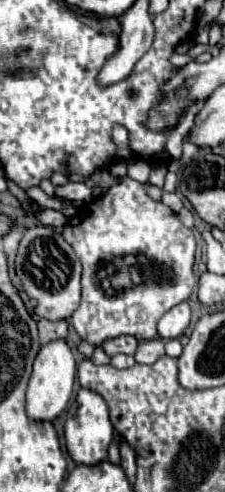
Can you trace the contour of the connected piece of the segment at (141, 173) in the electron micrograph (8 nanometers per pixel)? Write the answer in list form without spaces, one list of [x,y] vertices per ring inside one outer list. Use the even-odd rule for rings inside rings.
[[[135,161],[129,164],[127,167],[128,176],[133,180],[137,180],[137,182],[141,182],[141,184],[145,184],[147,182],[147,176],[149,176],[149,172],[151,172],[151,166],[147,164],[147,162]]]

